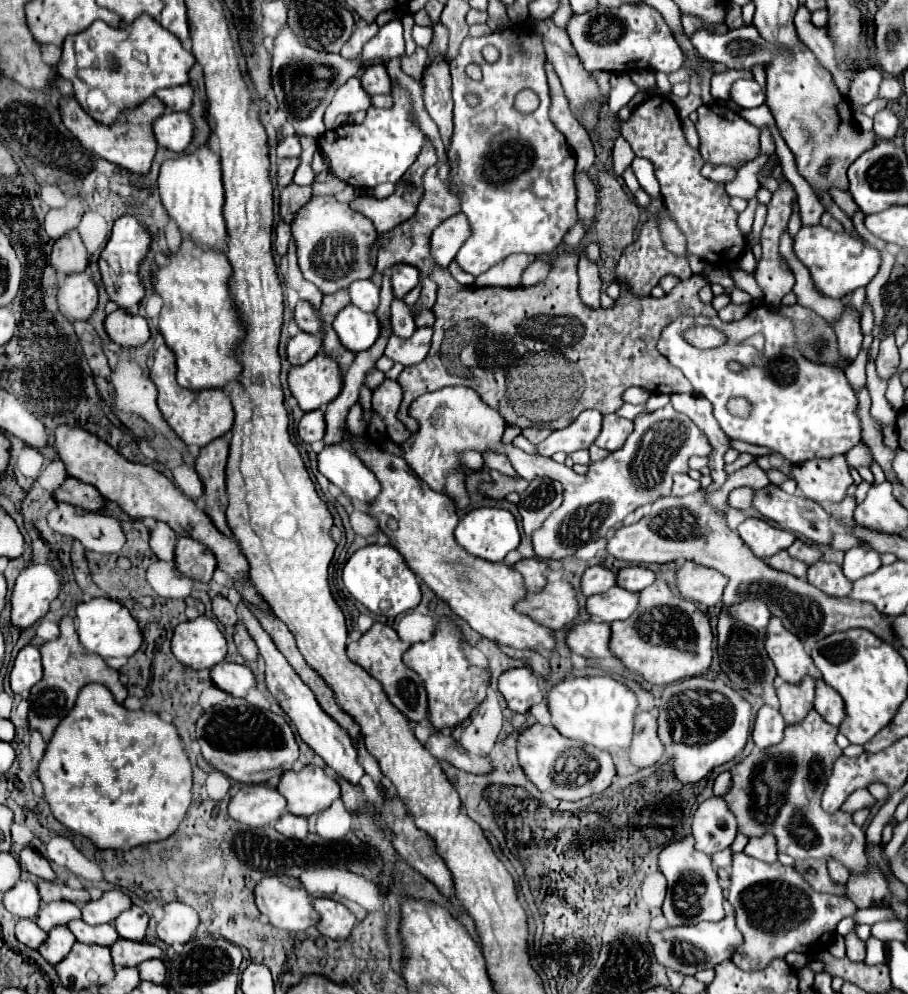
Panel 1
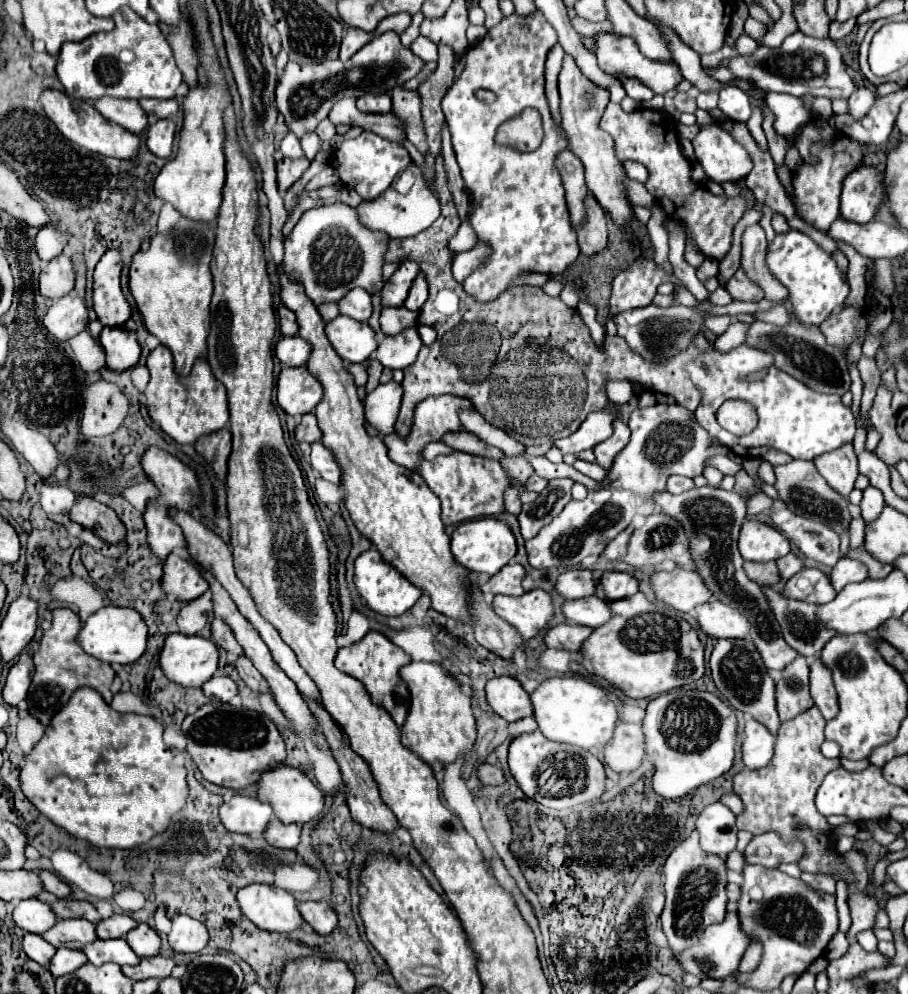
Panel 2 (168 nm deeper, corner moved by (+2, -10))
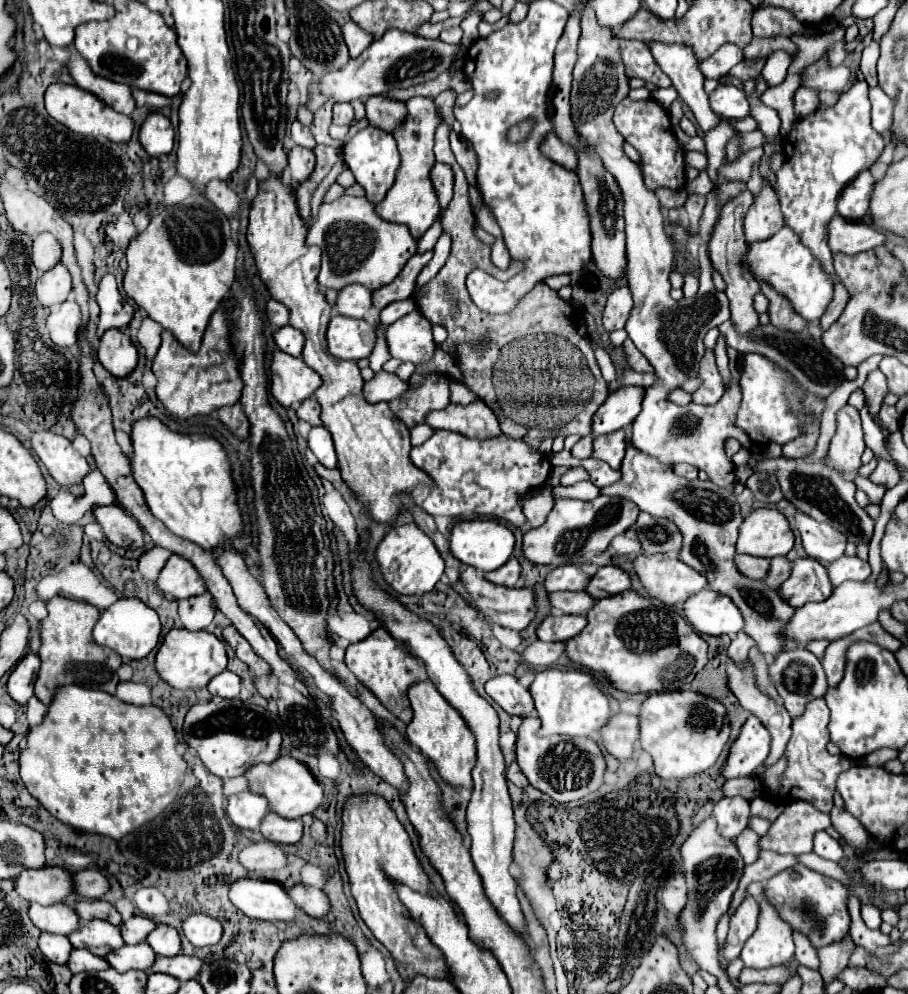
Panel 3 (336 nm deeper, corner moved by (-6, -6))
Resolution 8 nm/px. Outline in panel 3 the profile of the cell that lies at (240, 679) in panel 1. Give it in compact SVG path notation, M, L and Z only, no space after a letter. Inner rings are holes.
M226 670L224 674L218 674L216 678L212 678L212 682L208 682L208 690L212 696L236 698L240 692L240 676Z

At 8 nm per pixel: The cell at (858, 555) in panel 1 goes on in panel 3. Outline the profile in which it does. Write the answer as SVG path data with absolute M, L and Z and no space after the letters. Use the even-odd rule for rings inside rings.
M842 556L828 566L828 576L834 586L840 586L846 580L866 580L870 574L870 564L856 556Z

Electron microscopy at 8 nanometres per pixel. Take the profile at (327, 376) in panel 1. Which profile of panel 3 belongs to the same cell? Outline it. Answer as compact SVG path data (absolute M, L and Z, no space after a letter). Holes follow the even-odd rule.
M276 352L272 358L272 396L286 408L302 404L320 386L322 378L310 370L302 358L292 358L284 352Z

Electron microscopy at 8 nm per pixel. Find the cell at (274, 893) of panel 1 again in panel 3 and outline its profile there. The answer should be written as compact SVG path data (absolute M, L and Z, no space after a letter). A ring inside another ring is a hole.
M236 880L230 884L230 900L246 916L256 920L290 922L296 918L298 906L290 900L288 892L268 880Z

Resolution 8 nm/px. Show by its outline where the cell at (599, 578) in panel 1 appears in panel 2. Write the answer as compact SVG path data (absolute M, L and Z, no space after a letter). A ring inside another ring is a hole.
M576 568L562 572L554 588L564 600L576 600L576 598L592 596L596 592L596 582L598 580L592 576L592 570Z

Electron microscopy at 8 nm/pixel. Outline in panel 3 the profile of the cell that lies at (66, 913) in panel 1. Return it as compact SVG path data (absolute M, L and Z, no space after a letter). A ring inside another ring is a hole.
M98 918L82 922L78 930L68 934L68 940L74 948L86 948L98 956L104 956L124 944L118 926L112 926L110 922Z

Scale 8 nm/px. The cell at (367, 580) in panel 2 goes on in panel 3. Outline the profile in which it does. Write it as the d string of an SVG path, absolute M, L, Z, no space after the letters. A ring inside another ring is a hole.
M414 524L394 526L376 548L376 562L384 582L396 594L426 594L444 574L444 560L440 558L434 542Z

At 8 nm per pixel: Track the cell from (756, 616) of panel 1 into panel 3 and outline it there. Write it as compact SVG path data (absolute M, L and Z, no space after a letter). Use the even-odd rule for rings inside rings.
M702 590L684 602L684 616L694 626L698 634L712 634L712 636L734 636L744 630L744 618L738 606L712 590Z

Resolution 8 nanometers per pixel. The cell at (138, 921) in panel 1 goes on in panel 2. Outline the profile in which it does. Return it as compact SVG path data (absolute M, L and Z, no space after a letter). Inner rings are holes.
M138 924L134 930L130 930L126 934L126 942L140 958L156 956L160 952L160 936L148 924Z

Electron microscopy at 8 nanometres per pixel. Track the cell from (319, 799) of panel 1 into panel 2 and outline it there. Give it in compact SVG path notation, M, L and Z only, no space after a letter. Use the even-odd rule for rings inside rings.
M282 764L282 766L274 768L274 770L264 772L256 786L258 786L258 798L262 802L268 802L272 806L272 810L274 810L274 816L284 824L312 822L316 816L320 816L324 812L324 796L322 796L322 792L298 768Z

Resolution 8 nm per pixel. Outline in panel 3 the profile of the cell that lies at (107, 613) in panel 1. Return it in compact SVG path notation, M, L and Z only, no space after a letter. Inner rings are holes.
M120 598L116 604L112 604L100 614L100 620L94 626L96 644L110 648L128 660L140 660L148 656L148 652L156 648L158 638L160 638L158 614L152 608L148 608L140 598Z

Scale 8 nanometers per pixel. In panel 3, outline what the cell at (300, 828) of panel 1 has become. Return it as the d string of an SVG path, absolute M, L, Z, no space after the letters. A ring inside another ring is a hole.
M268 812L260 826L260 832L270 842L296 844L302 838L302 828L302 820L286 820L276 812Z

